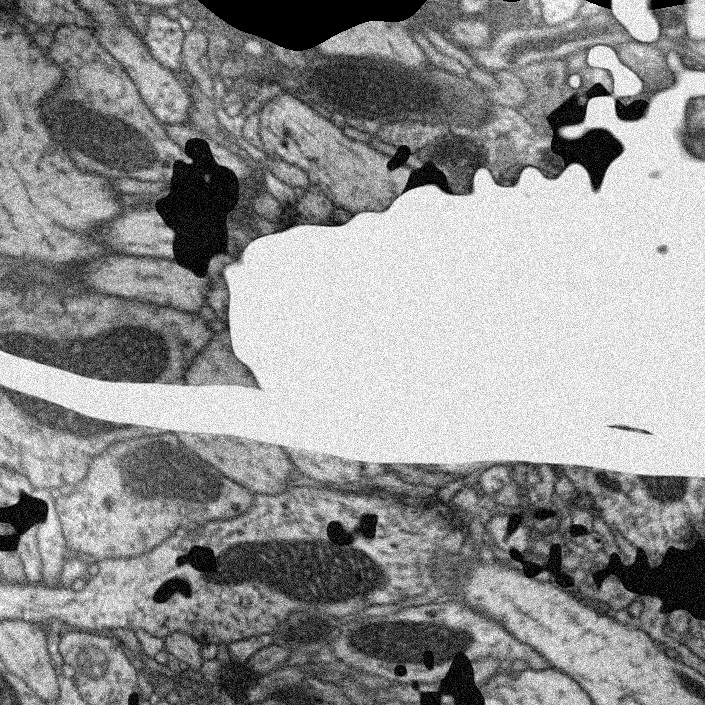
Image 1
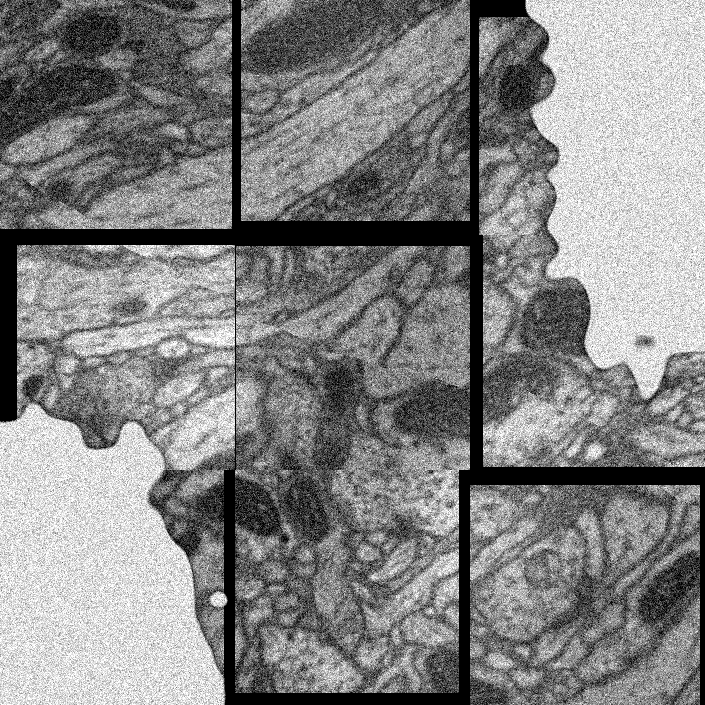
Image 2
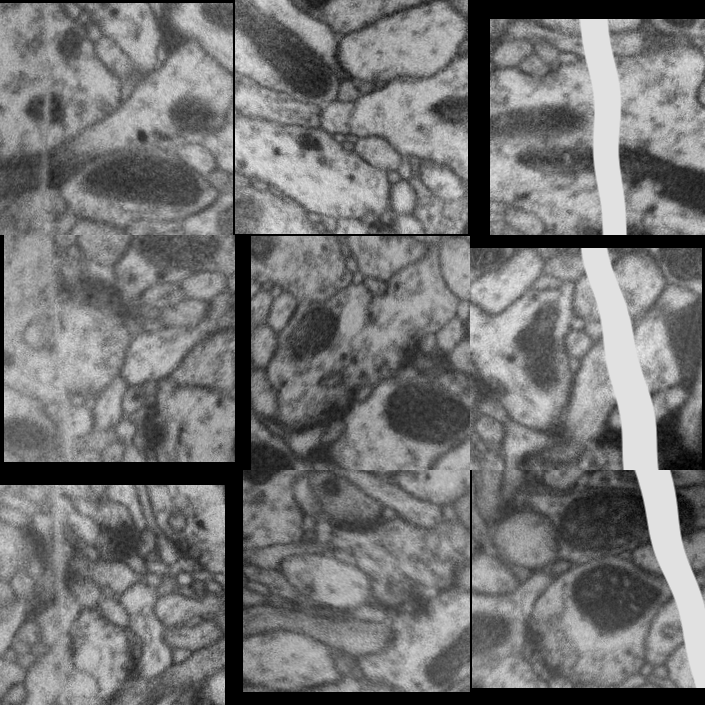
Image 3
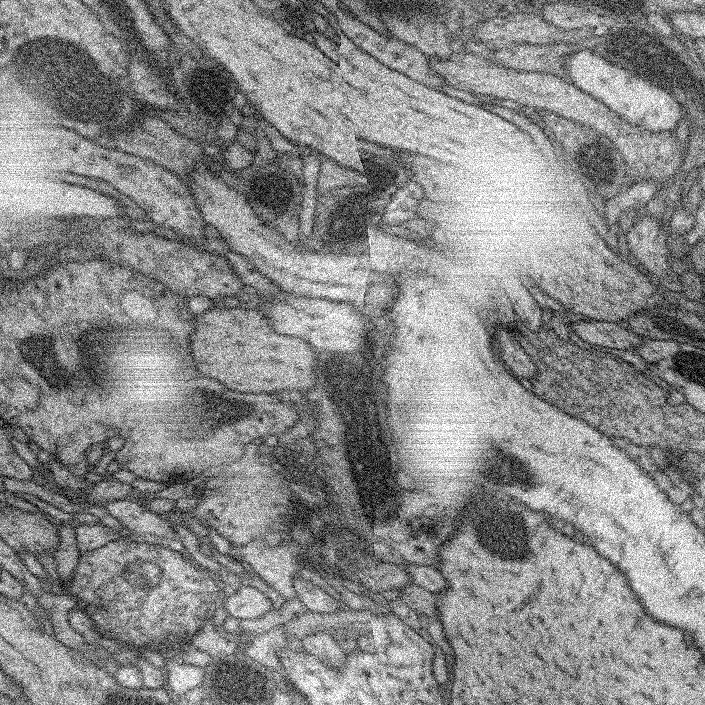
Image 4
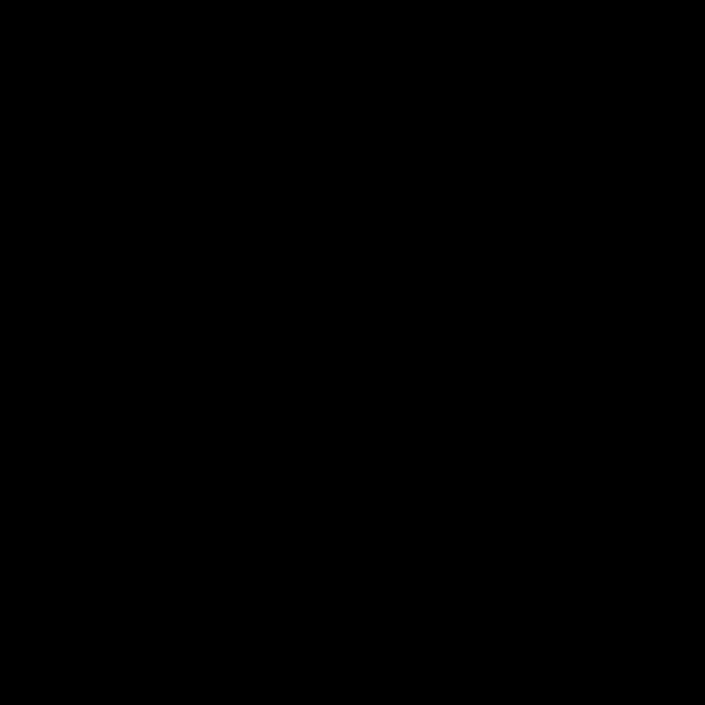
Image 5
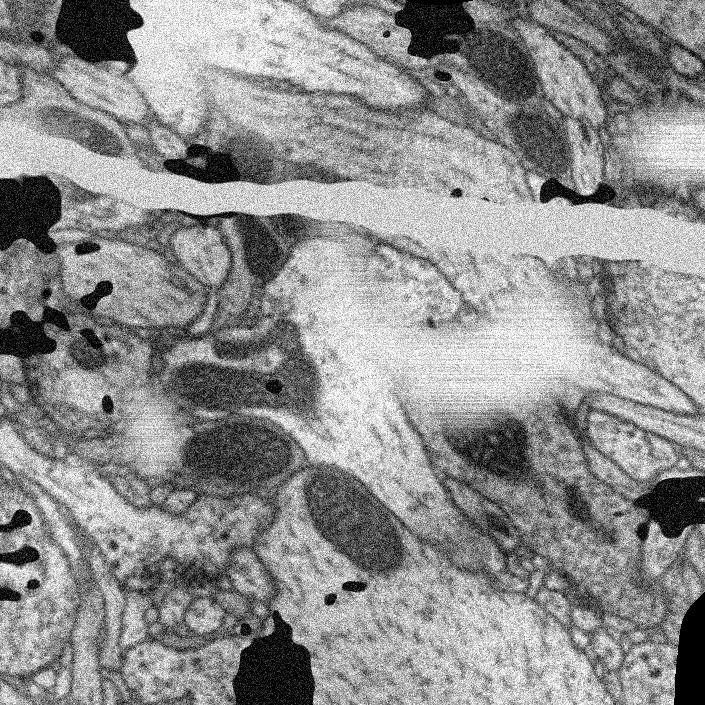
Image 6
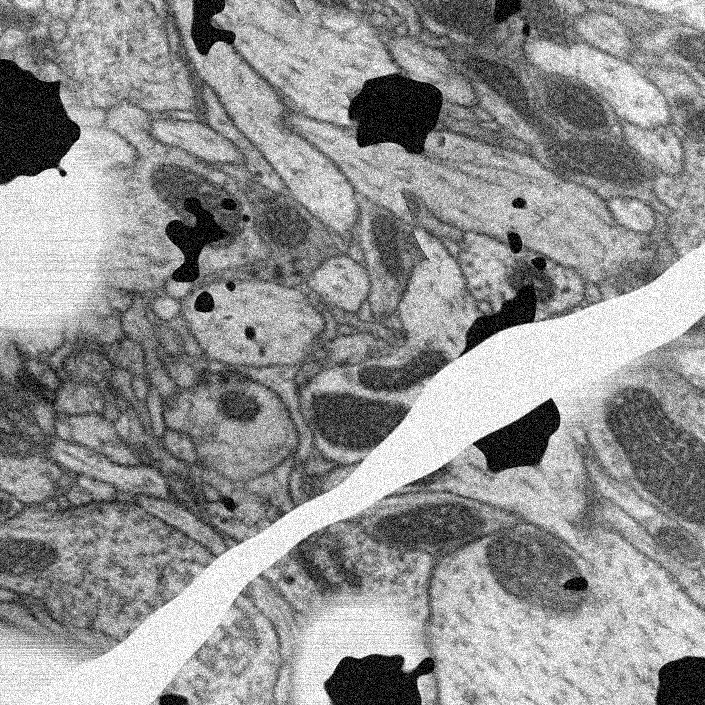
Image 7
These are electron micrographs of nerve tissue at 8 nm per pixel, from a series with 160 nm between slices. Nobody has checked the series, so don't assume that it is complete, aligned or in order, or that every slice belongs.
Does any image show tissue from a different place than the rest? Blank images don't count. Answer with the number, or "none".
3

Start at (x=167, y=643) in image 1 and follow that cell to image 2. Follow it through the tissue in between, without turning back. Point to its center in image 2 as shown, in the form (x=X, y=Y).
(x=395, y=564)

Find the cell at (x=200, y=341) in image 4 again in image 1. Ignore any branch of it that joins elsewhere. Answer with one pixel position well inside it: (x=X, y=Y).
(x=239, y=376)

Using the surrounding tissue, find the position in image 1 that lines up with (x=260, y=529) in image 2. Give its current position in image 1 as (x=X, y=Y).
(x=365, y=653)

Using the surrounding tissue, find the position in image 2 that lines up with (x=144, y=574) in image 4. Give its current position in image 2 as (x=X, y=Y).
(x=540, y=576)

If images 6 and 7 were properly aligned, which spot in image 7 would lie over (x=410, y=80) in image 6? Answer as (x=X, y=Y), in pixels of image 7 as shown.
(x=488, y=127)

